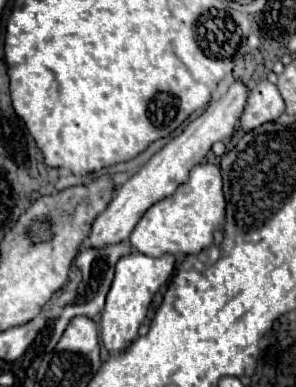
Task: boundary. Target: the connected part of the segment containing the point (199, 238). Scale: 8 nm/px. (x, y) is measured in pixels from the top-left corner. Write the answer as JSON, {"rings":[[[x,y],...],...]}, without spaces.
{"rings":[[[202,162],[190,170],[190,178],[172,196],[156,202],[146,210],[136,228],[130,234],[130,244],[146,256],[162,254],[198,254],[212,246],[212,236],[216,230],[224,230],[226,220],[226,200],[222,192],[220,168]]]}

